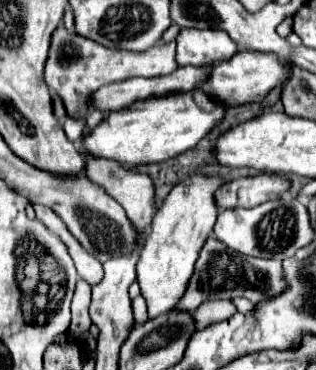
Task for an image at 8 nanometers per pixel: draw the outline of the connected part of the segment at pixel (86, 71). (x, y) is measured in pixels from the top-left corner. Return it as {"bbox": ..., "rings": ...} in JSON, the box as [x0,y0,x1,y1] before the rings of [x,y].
{"bbox":[44,26,178,118],"rings":[[[58,26],[52,38],[50,56],[46,60],[44,78],[46,84],[62,98],[66,114],[70,118],[86,118],[88,110],[92,108],[92,94],[110,82],[120,82],[132,76],[164,76],[178,68],[176,60],[176,44],[156,44],[154,48],[142,52],[142,54],[130,54],[122,50],[106,50],[104,46],[98,46],[96,42],[90,42],[88,38],[78,38],[74,32],[68,32],[64,26]]]}

